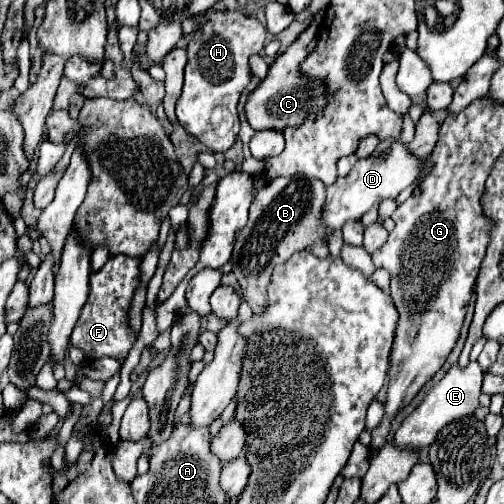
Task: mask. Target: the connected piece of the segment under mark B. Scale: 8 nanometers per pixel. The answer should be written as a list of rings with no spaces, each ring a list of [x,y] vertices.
[[[294,175],[272,179],[252,201],[250,217],[246,227],[238,233],[234,251],[232,251],[232,271],[240,283],[242,295],[246,301],[268,301],[268,285],[272,269],[292,253],[306,249],[324,235],[320,223],[320,209],[324,203],[326,185],[320,179]]]

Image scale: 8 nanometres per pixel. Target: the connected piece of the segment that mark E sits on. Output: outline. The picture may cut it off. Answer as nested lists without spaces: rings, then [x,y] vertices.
[[[470,361],[466,367],[460,367],[454,363],[446,375],[426,393],[424,401],[410,413],[400,429],[394,435],[394,443],[408,447],[408,449],[422,449],[430,447],[432,441],[436,441],[436,433],[450,421],[458,421],[460,417],[470,417],[478,409],[478,397],[480,397],[480,387],[482,387],[482,369],[476,361]]]

